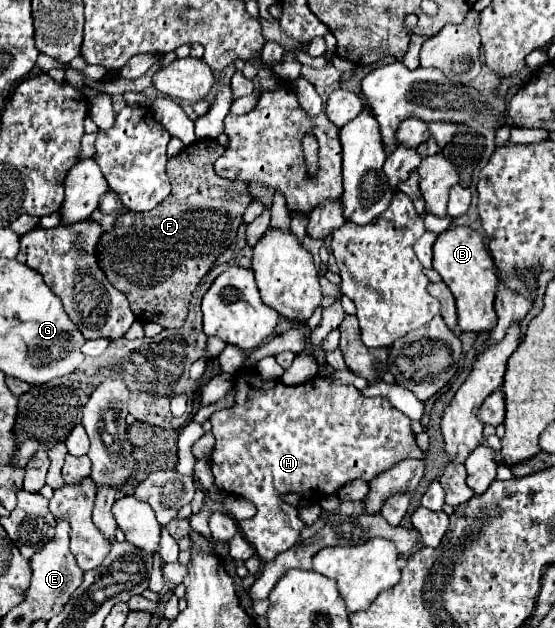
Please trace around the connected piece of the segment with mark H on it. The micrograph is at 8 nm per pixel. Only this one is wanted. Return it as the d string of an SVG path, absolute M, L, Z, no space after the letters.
M254 370L238 374L234 390L236 406L210 416L212 434L216 438L210 468L218 488L254 502L258 510L256 516L252 520L242 520L238 526L264 562L274 560L284 550L292 548L304 528L304 522L298 518L298 510L284 504L284 494L294 492L306 500L320 500L322 496L336 494L350 480L360 478L370 482L380 472L396 466L400 460L422 460L426 456L416 446L410 420L384 396L364 398L354 386L340 386L320 376L300 386L282 386L280 380L262 380Z

